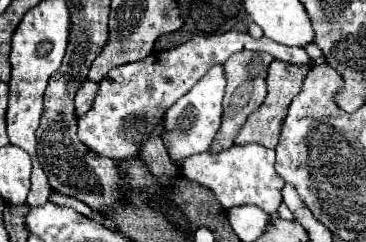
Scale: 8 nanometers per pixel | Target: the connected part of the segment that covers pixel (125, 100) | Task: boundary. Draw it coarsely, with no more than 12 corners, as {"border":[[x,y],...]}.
{"border":[[247,32],[195,36],[117,66],[77,136],[111,160],[139,156],[167,106],[241,50],[313,60]]}

